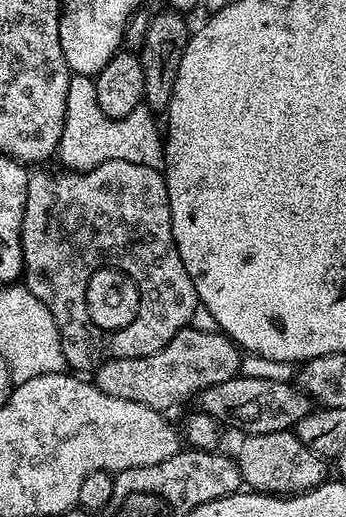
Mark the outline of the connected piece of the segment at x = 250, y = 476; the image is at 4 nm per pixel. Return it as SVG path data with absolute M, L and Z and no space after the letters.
M284 429L270 433L250 433L243 439L243 447L235 454L242 482L254 493L292 495L306 493L327 480L326 458L315 455L311 447L299 443L296 432Z

